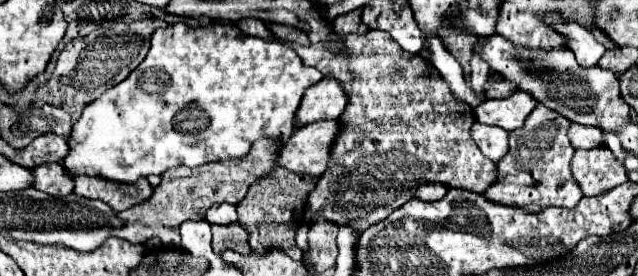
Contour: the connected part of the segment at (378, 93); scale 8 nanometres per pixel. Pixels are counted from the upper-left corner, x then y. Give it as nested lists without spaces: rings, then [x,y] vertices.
[[[369,31],[367,35],[349,35],[349,37],[343,37],[345,39],[345,47],[349,47],[349,51],[345,51],[345,55],[333,55],[331,51],[325,51],[325,47],[321,47],[321,43],[317,45],[309,45],[309,47],[303,47],[303,45],[293,45],[293,49],[299,53],[299,57],[303,59],[305,65],[311,65],[315,69],[319,69],[323,75],[329,75],[329,77],[335,77],[341,81],[343,89],[349,93],[349,105],[345,107],[343,115],[339,117],[341,121],[341,133],[337,137],[337,143],[331,151],[331,159],[329,159],[329,167],[327,171],[321,175],[321,179],[317,181],[317,187],[313,189],[313,193],[309,195],[309,203],[307,203],[307,211],[305,211],[305,223],[311,225],[315,223],[317,219],[323,219],[323,221],[333,221],[337,225],[351,225],[353,231],[365,231],[367,227],[383,221],[385,217],[389,217],[395,209],[399,209],[401,205],[405,205],[411,197],[413,197],[413,189],[417,185],[423,185],[423,183],[441,183],[441,185],[447,185],[449,189],[467,189],[467,191],[473,191],[473,193],[481,193],[485,191],[485,187],[489,187],[489,183],[493,183],[495,179],[495,165],[485,159],[481,155],[481,151],[477,151],[477,145],[473,143],[469,131],[471,131],[471,125],[475,123],[475,115],[473,115],[473,109],[469,105],[465,105],[465,101],[461,99],[455,99],[455,95],[451,93],[449,85],[441,79],[439,71],[431,65],[431,61],[425,61],[421,55],[413,55],[413,53],[407,53],[401,49],[401,45],[385,31]]]

